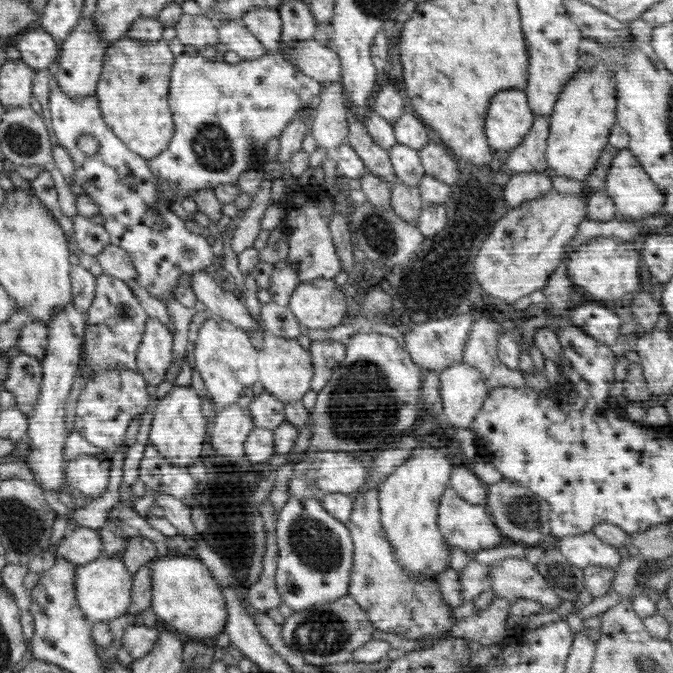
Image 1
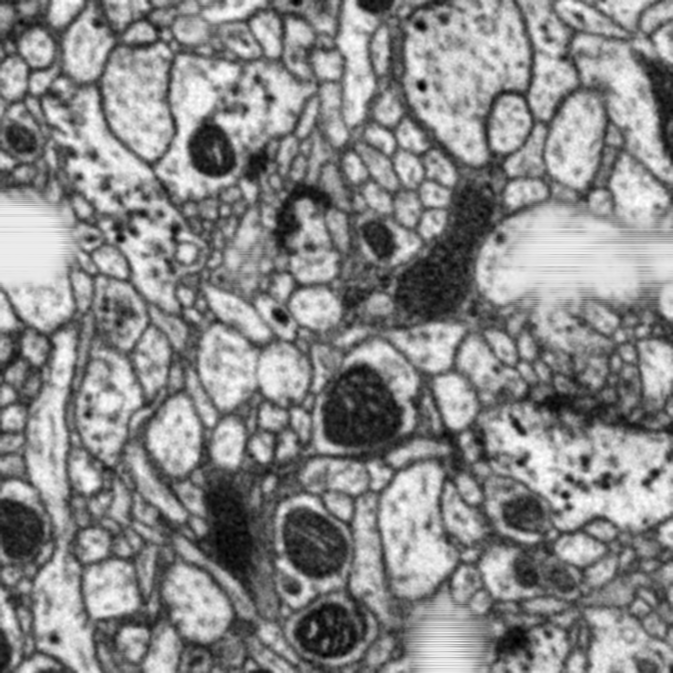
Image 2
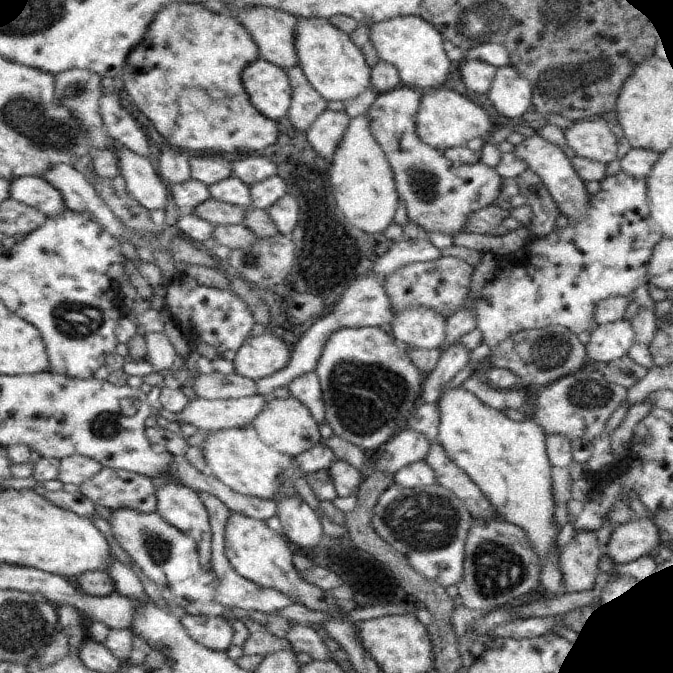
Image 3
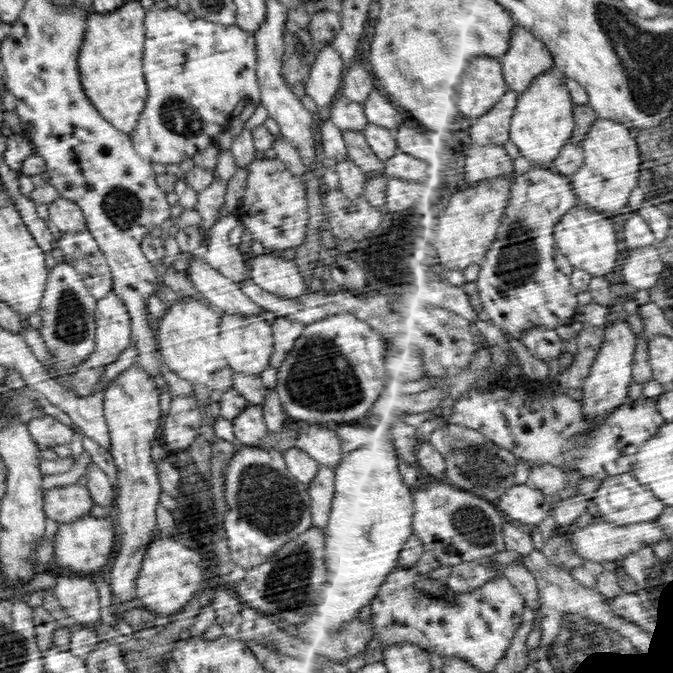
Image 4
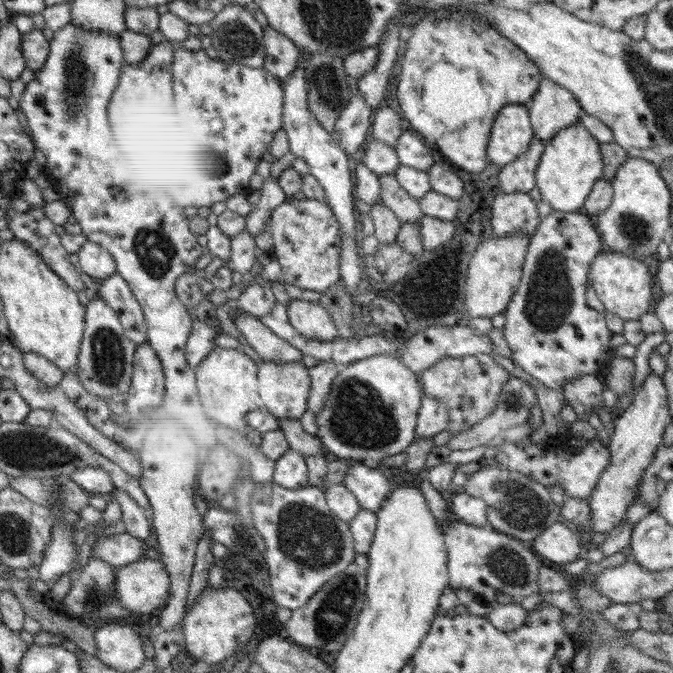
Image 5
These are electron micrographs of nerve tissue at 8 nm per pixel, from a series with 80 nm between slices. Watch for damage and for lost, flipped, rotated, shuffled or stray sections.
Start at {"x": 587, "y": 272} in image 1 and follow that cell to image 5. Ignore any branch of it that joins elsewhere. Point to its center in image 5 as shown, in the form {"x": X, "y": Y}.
{"x": 623, "y": 284}

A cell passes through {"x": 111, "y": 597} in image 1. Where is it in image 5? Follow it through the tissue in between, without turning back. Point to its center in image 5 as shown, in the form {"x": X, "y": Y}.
{"x": 143, "y": 587}

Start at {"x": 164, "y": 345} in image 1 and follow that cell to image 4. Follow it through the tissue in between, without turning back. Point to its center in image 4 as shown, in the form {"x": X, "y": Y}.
{"x": 113, "y": 327}

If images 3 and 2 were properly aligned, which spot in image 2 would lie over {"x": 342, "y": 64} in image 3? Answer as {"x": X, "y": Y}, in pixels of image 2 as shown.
{"x": 579, "y": 162}

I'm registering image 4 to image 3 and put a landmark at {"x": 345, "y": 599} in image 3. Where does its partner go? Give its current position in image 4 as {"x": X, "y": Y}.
{"x": 160, "y": 500}

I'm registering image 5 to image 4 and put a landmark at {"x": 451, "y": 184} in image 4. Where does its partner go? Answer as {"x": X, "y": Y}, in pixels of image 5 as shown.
{"x": 482, "y": 228}

